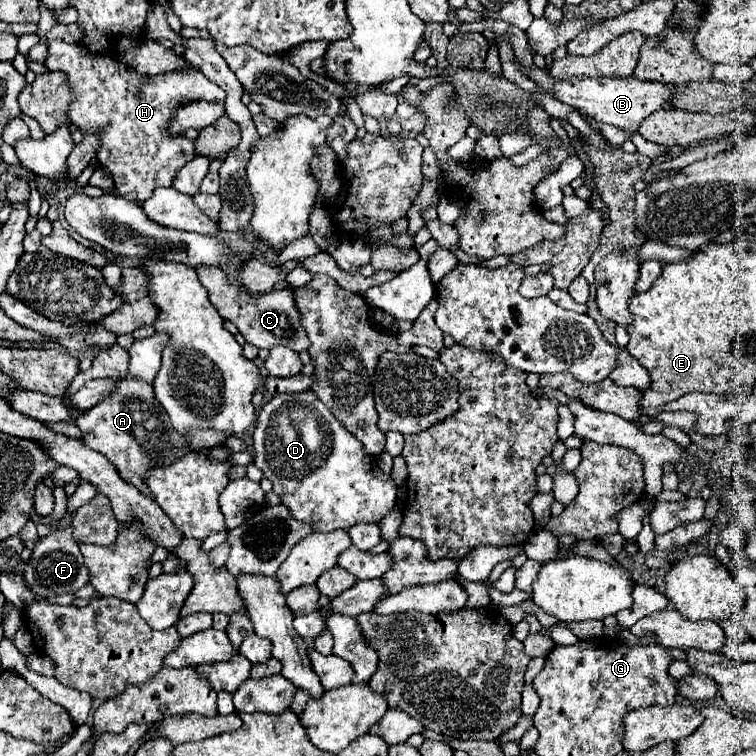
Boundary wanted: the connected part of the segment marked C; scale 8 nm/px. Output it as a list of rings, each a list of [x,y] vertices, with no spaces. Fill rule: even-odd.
[[[198,265],[196,273],[200,277],[200,283],[208,289],[210,301],[212,305],[218,309],[218,313],[224,319],[230,319],[240,333],[244,335],[244,339],[260,349],[272,349],[276,345],[286,345],[292,351],[300,353],[306,351],[310,347],[310,339],[300,323],[300,315],[296,309],[296,301],[292,297],[290,289],[282,289],[282,291],[272,291],[268,295],[250,295],[246,293],[240,285],[230,283],[226,279],[226,275],[218,269],[218,267],[208,267],[208,265]]]

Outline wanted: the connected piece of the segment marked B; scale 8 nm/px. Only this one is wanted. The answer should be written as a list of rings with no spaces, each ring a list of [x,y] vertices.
[[[520,67],[532,81],[536,81],[538,85],[542,85],[544,89],[550,89],[554,93],[554,97],[570,107],[582,109],[584,113],[588,113],[590,117],[594,117],[596,121],[614,125],[622,131],[630,133],[632,143],[638,147],[638,151],[650,159],[666,159],[666,153],[670,151],[670,147],[664,145],[656,145],[650,143],[646,139],[642,139],[642,135],[638,135],[638,127],[642,123],[642,119],[646,119],[646,115],[652,115],[654,111],[662,109],[664,103],[670,99],[672,89],[668,85],[662,83],[652,83],[652,81],[640,81],[636,77],[628,77],[628,79],[588,79],[588,77],[572,77],[566,81],[554,81],[546,69],[540,67]]]

